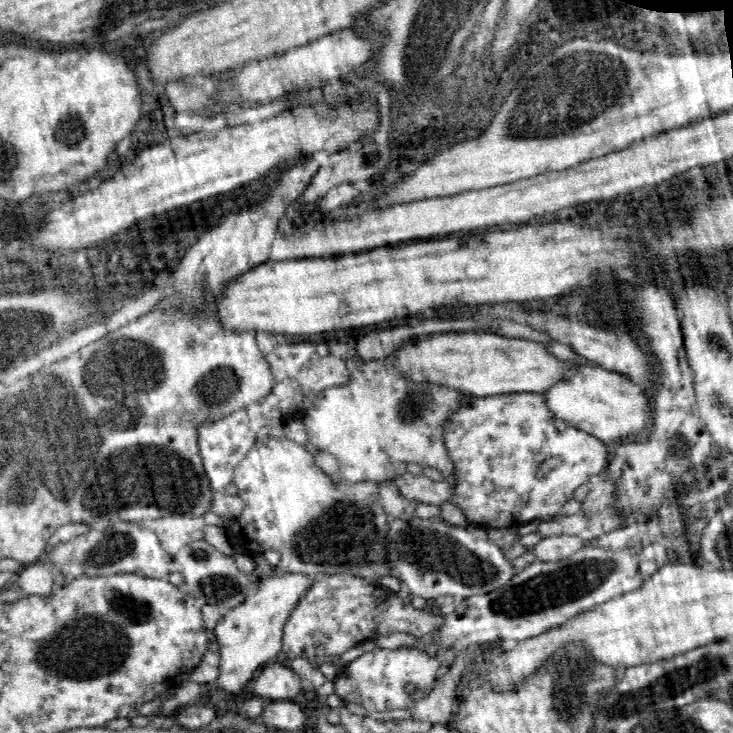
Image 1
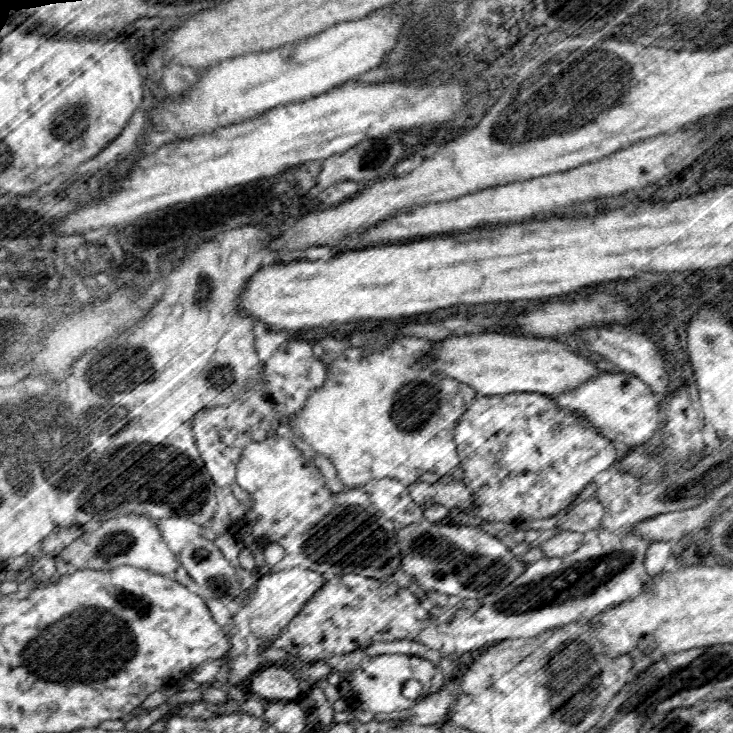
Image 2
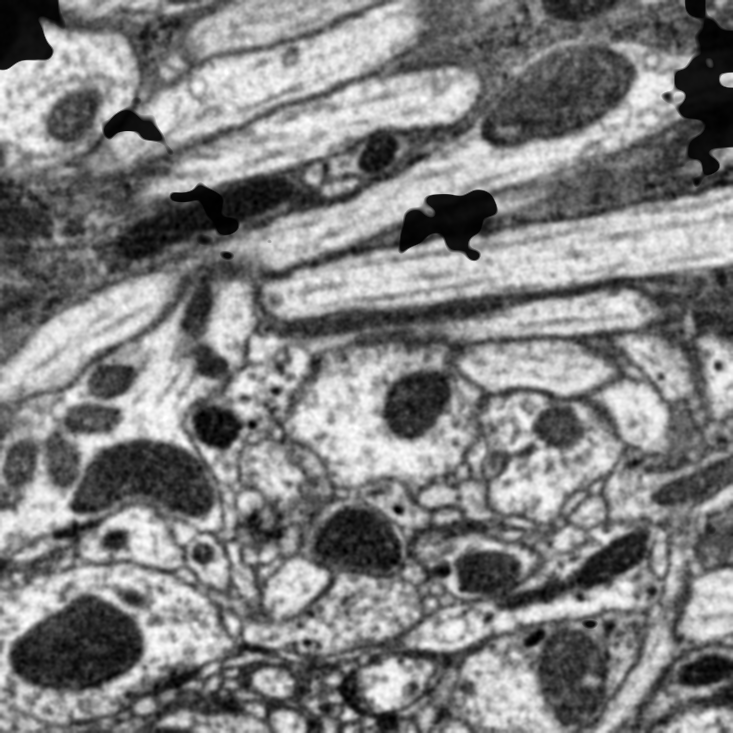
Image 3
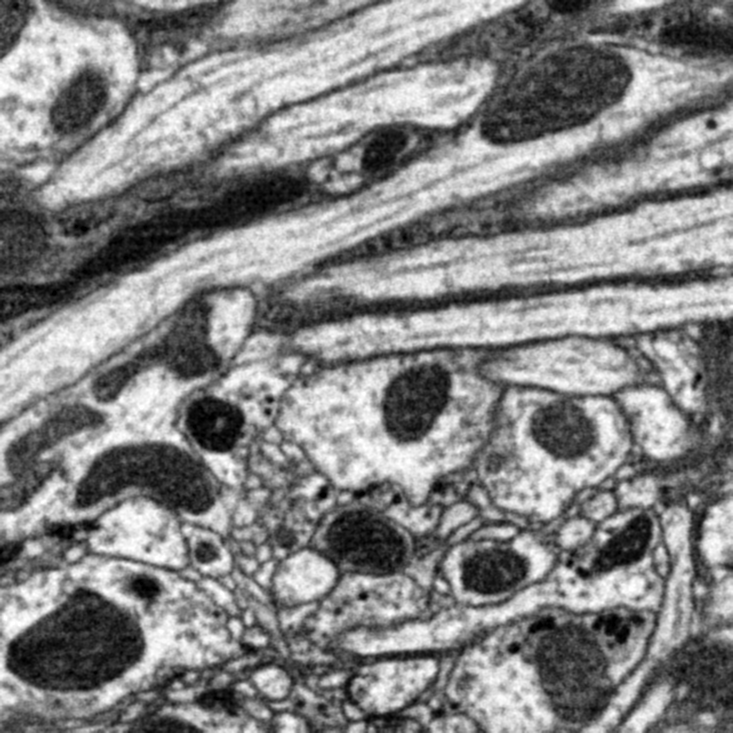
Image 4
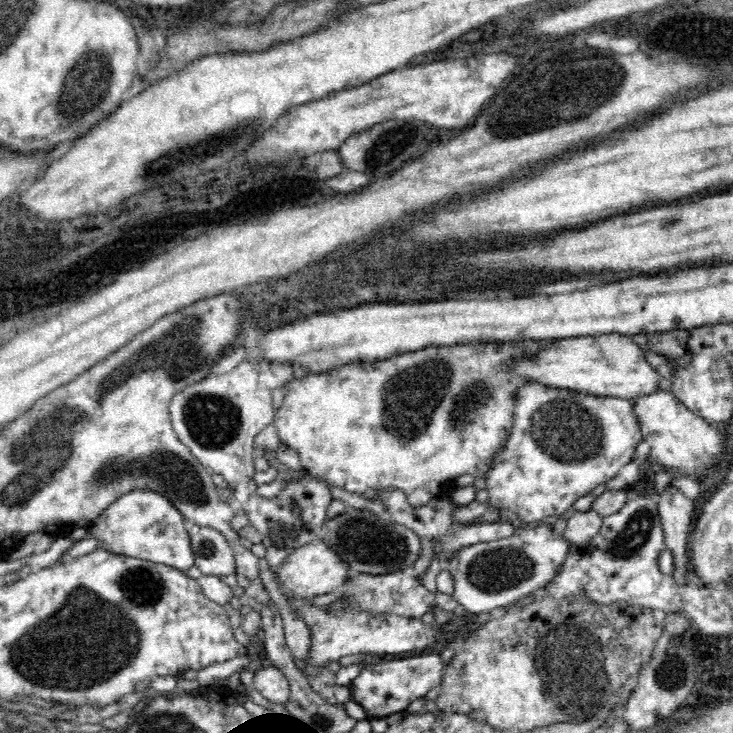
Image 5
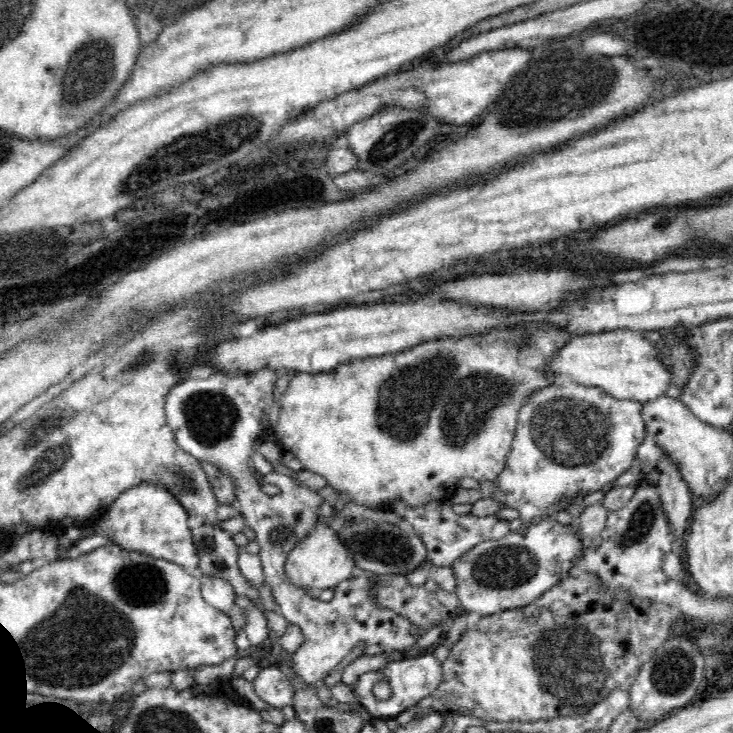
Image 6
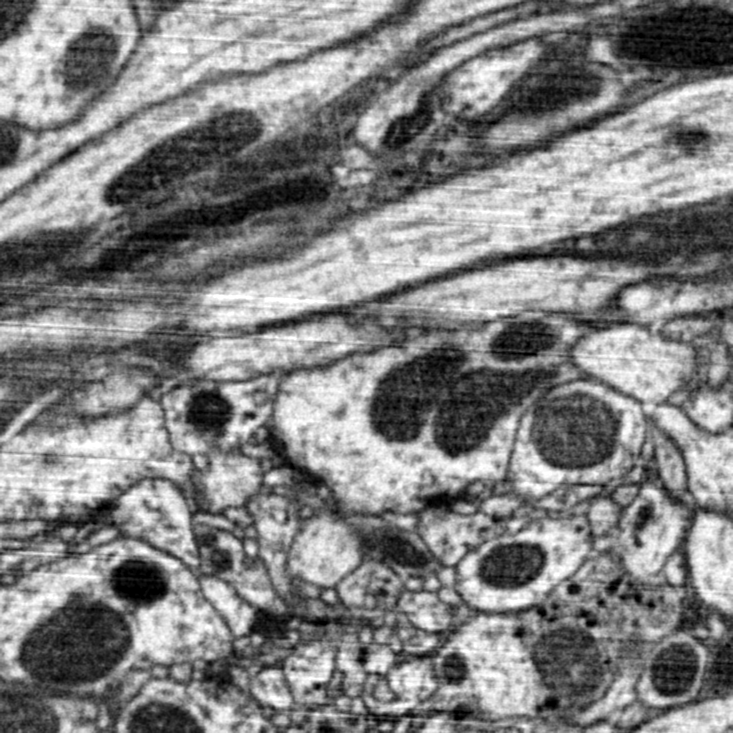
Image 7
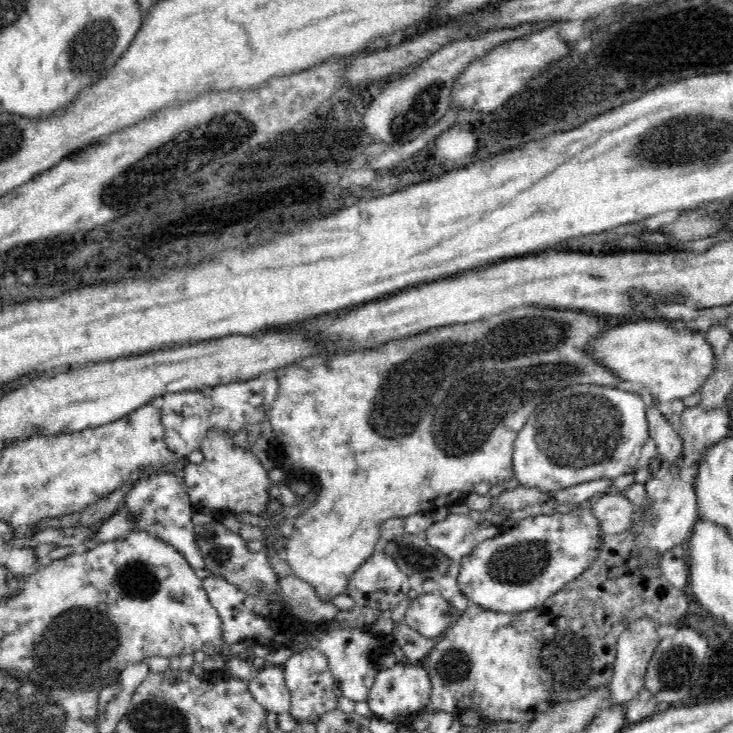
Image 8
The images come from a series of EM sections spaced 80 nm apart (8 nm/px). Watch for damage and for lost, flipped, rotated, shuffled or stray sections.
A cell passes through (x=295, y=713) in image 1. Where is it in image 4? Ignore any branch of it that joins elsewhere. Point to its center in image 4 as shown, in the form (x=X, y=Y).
(x=292, y=731)

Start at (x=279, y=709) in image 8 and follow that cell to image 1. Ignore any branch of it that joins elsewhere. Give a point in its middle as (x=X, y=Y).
(x=280, y=682)

